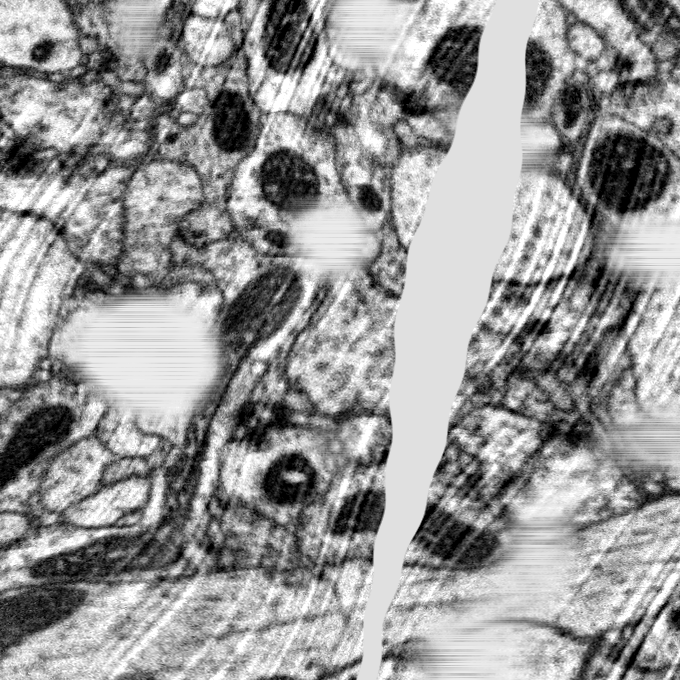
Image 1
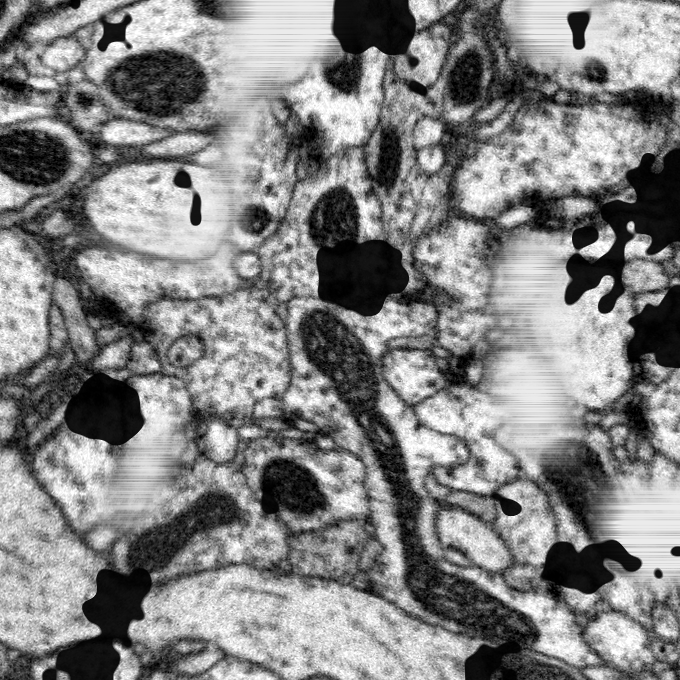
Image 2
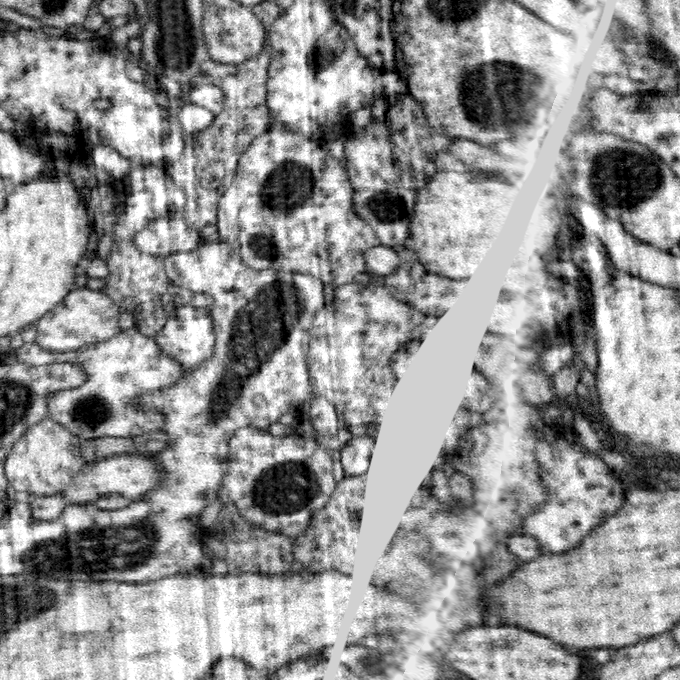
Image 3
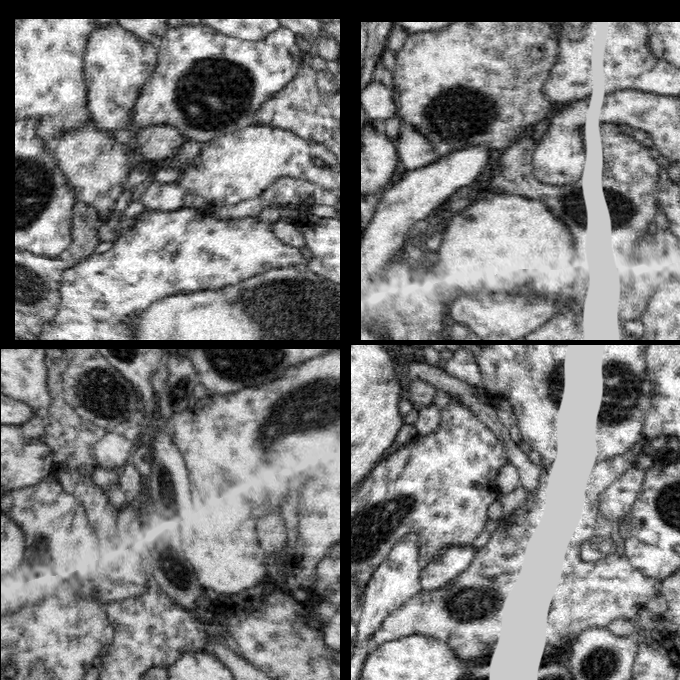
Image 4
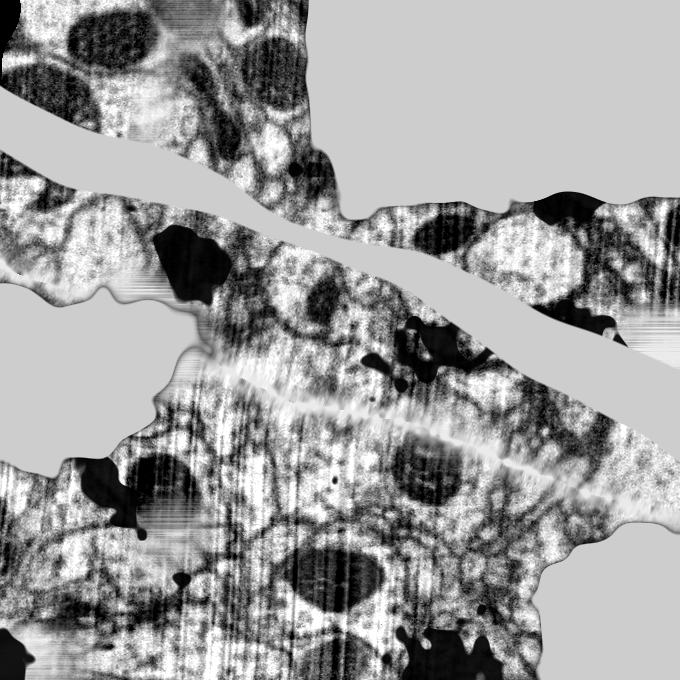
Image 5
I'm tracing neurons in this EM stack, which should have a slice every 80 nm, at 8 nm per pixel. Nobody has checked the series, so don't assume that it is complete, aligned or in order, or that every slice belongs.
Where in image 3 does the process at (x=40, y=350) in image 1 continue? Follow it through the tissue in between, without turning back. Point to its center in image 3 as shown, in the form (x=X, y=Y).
(x=33, y=248)

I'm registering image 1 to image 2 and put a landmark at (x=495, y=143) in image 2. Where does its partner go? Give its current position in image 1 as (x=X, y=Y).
(x=124, y=113)

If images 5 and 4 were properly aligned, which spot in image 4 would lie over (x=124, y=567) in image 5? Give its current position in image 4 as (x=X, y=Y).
(x=256, y=168)

